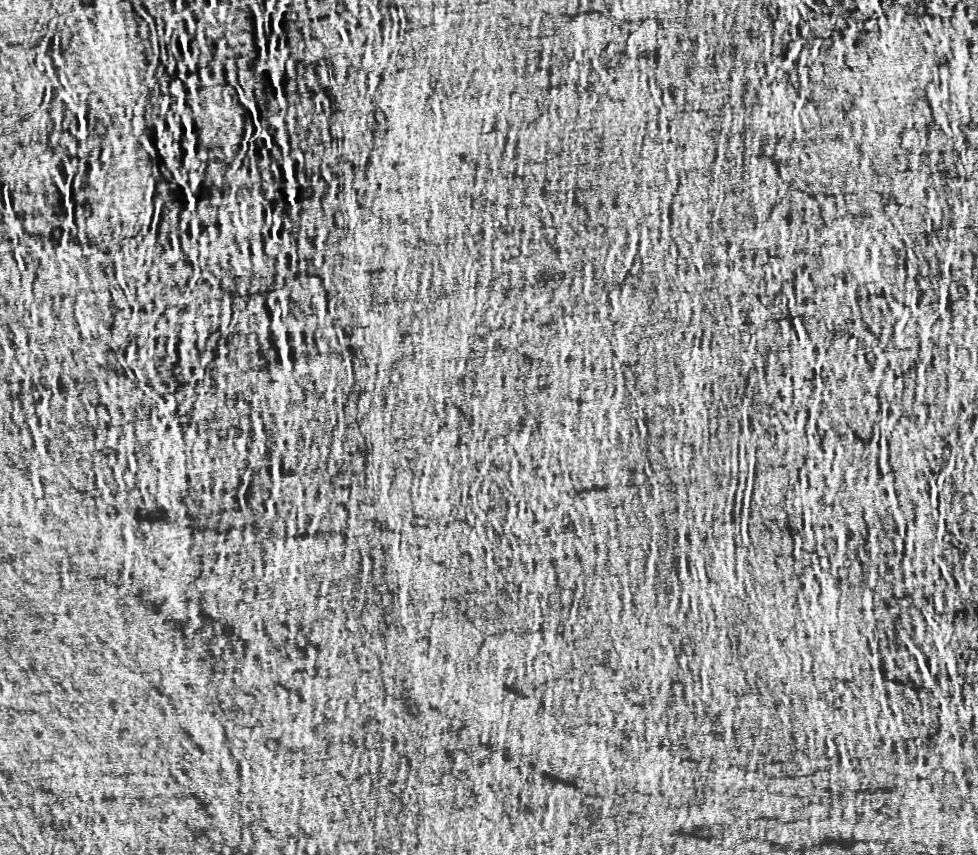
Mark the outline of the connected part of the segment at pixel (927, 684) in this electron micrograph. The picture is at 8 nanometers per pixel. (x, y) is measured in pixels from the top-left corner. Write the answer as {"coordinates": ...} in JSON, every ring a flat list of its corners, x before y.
{"coordinates":[[894,630,886,642,885,639,883,635,878,648,884,676,914,690,932,688,935,680,930,676,922,644,912,640,903,630]]}

